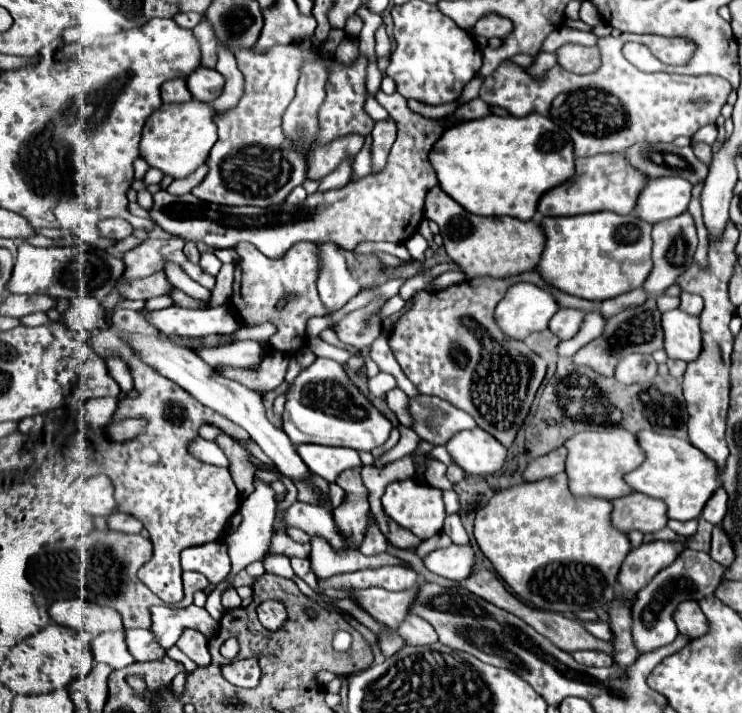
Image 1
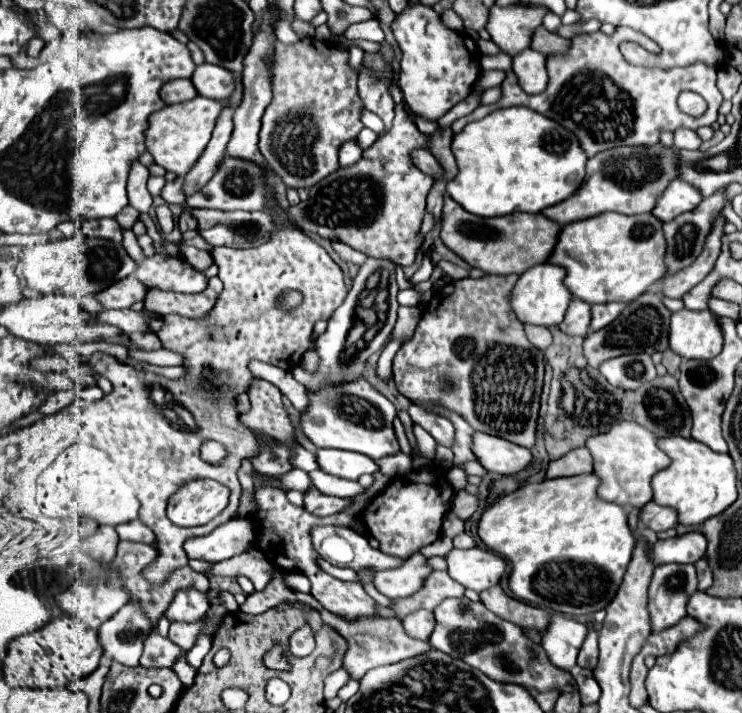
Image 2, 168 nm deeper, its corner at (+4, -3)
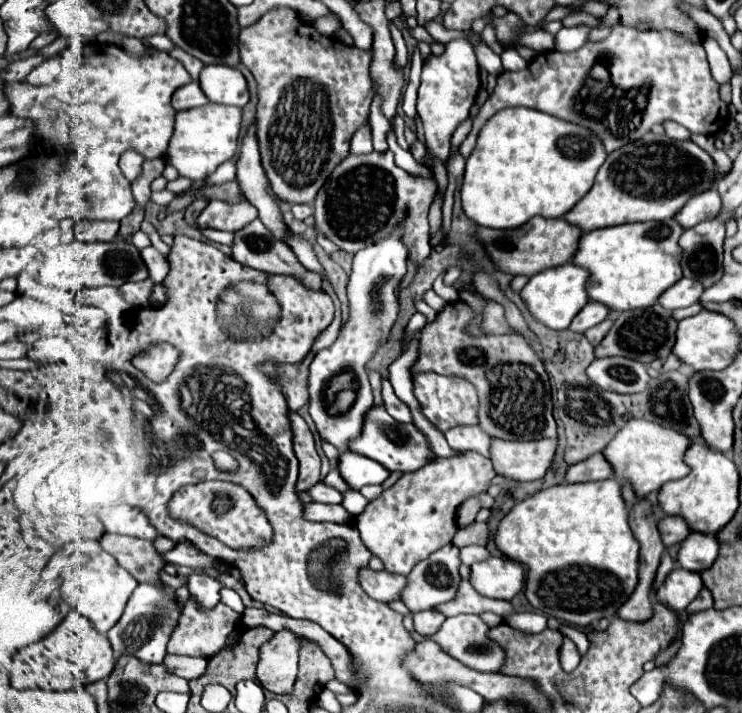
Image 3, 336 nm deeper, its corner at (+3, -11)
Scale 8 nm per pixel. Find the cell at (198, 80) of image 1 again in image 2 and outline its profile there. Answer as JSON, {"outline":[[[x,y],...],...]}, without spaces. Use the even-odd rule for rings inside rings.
{"outline":[[[200,64],[194,70],[192,82],[200,96],[214,100],[228,100],[234,94],[234,74],[216,64]]]}

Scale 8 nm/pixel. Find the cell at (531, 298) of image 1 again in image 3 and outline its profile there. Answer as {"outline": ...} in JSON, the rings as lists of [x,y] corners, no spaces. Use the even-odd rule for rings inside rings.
{"outline":[[[563,264],[557,268],[543,270],[535,274],[533,278],[529,278],[525,288],[521,290],[521,300],[537,322],[541,322],[543,326],[551,330],[565,330],[569,328],[575,314],[589,302],[587,292],[585,292],[587,278],[589,278],[589,272],[575,264]]]}

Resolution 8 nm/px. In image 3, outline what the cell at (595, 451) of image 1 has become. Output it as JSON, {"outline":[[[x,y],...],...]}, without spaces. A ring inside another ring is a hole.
{"outline":[[[629,420],[621,432],[605,446],[603,456],[613,466],[613,476],[617,480],[627,480],[637,496],[649,496],[657,492],[665,482],[683,478],[689,474],[689,466],[683,462],[683,454],[689,446],[689,438],[683,434],[663,428],[647,420]]]}

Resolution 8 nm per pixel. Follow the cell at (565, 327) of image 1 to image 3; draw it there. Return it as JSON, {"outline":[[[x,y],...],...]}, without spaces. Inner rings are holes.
{"outline":[[[589,302],[585,304],[585,308],[581,308],[581,312],[573,318],[573,324],[569,326],[569,330],[573,332],[587,332],[587,328],[597,326],[599,322],[603,322],[609,316],[609,308],[597,302]]]}

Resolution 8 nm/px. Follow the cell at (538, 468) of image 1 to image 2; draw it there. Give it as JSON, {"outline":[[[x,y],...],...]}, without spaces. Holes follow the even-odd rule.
{"outline":[[[576,448],[574,452],[568,452],[566,456],[550,462],[548,466],[548,478],[560,478],[560,476],[576,476],[576,474],[590,474],[592,472],[592,454],[588,448]]]}

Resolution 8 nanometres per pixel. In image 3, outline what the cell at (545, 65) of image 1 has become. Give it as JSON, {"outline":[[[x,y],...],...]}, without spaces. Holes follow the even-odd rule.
{"outline":[[[515,48],[503,50],[501,60],[503,60],[503,68],[505,68],[505,70],[513,70],[513,72],[517,72],[517,70],[525,70],[525,68],[529,66],[529,62],[527,62],[525,58],[521,58],[521,56],[517,54]]]}

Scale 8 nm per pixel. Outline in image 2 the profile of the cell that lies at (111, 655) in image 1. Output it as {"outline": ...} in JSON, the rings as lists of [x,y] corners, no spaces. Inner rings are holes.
{"outline":[[[136,600],[122,606],[110,620],[98,628],[104,658],[126,666],[138,666],[144,640],[154,632],[154,624]]]}

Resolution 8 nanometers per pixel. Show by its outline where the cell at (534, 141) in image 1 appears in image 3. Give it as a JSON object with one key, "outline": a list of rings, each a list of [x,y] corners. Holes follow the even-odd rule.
{"outline":[[[507,108],[491,116],[481,128],[477,144],[467,158],[465,176],[461,186],[463,212],[469,220],[487,228],[517,228],[533,216],[543,218],[563,218],[593,186],[599,166],[605,162],[607,154],[603,144],[587,128],[557,120],[549,114],[535,112],[531,108]]]}

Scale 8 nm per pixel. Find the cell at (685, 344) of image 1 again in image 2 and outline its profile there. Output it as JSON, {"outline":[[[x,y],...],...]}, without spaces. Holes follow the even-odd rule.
{"outline":[[[680,310],[672,314],[670,350],[682,358],[708,360],[722,352],[724,334],[718,316],[710,310]]]}

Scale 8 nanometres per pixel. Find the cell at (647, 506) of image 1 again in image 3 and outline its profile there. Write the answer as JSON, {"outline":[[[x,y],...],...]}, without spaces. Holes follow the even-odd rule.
{"outline":[[[665,516],[659,522],[659,532],[661,532],[663,544],[665,546],[673,546],[673,544],[679,544],[679,542],[683,542],[687,538],[689,528],[687,528],[683,518],[679,518],[679,516]]]}

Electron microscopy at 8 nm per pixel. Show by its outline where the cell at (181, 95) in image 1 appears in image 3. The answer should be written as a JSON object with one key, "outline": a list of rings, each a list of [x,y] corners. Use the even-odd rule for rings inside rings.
{"outline":[[[189,82],[185,86],[181,86],[179,90],[175,90],[173,94],[173,108],[175,110],[189,110],[189,108],[197,108],[197,106],[205,106],[209,100],[205,98],[205,94],[199,88],[199,82]]]}

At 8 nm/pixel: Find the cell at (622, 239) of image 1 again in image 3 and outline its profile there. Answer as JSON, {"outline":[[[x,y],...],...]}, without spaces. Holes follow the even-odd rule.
{"outline":[[[675,220],[619,224],[591,230],[579,238],[573,262],[589,272],[589,300],[607,304],[613,312],[649,308],[681,278],[681,248],[677,240],[683,228]]]}

